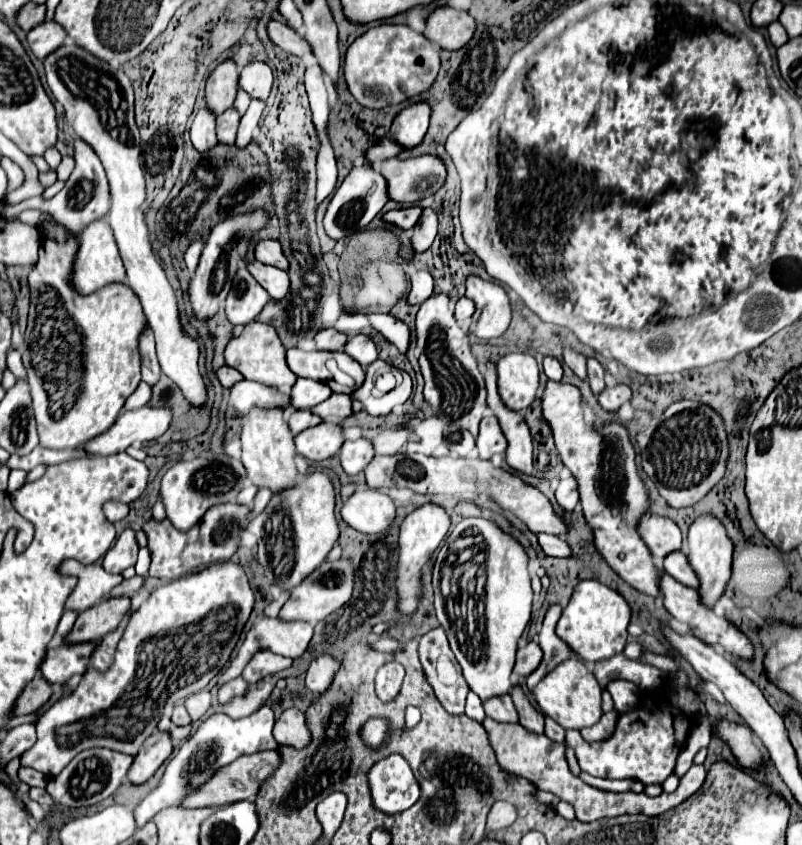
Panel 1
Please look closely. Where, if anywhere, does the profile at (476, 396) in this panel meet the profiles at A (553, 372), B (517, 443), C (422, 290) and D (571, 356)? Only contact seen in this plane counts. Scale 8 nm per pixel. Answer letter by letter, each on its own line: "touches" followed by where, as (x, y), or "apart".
A: apart
B: touches (486, 393)
C: touches (426, 298)
D: apart

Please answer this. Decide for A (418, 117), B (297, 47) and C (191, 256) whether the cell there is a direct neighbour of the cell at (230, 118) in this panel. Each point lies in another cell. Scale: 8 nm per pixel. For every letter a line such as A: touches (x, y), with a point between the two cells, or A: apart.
A: apart
B: apart
C: apart

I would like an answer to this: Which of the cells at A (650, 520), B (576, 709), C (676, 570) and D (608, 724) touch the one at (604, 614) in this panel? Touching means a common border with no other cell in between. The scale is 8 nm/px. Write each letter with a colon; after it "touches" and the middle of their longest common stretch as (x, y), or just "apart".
A: apart
B: touches (581, 660)
C: apart
D: apart

